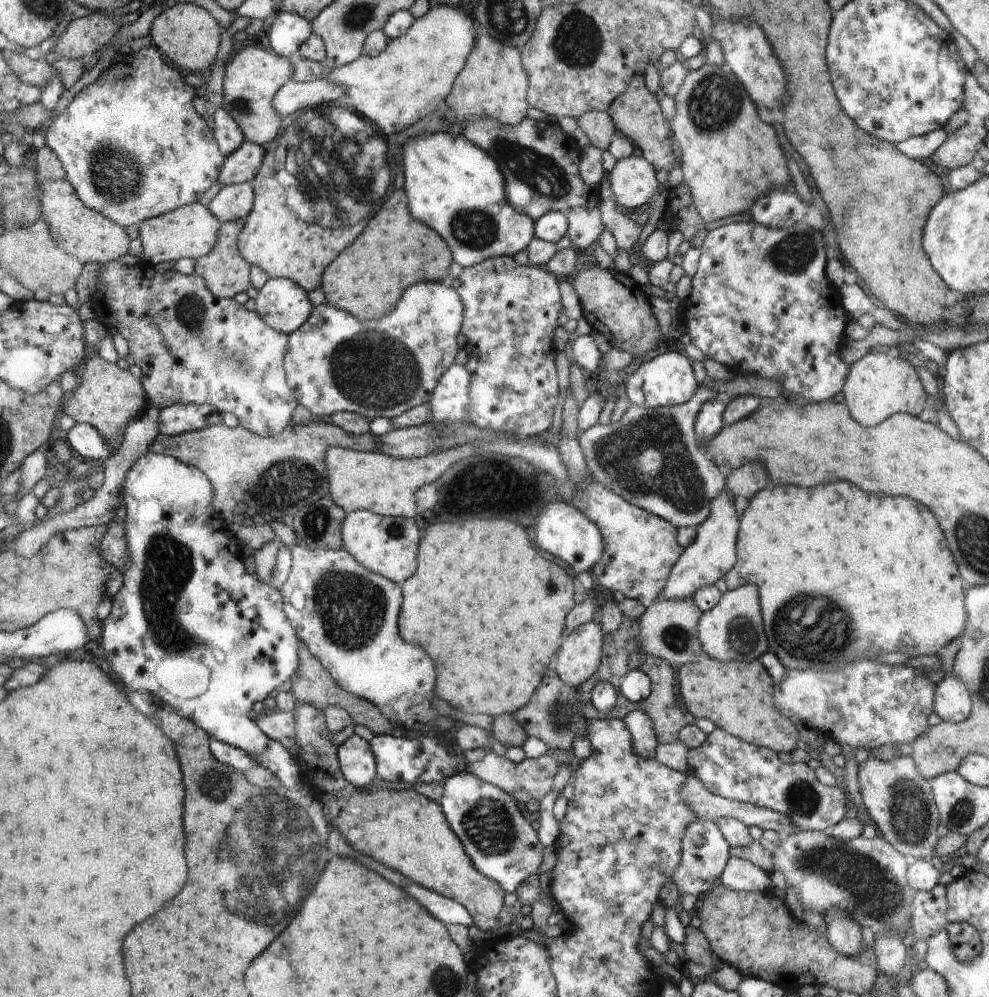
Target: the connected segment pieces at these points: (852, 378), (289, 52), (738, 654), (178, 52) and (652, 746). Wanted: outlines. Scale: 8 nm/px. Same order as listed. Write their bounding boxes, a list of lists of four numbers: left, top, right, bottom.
[[842,352,928,426],[270,10,313,58],[698,584,768,662],[149,2,220,73],[623,710,659,760]]

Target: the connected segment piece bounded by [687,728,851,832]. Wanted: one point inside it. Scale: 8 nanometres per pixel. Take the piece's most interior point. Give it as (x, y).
(730, 768)

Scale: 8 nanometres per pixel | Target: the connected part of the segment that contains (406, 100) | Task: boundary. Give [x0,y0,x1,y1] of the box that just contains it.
[325,2,474,137]

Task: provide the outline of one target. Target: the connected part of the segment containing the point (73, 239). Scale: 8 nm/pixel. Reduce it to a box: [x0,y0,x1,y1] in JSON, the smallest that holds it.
[41,179,130,265]

